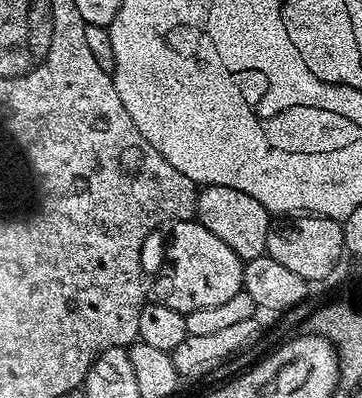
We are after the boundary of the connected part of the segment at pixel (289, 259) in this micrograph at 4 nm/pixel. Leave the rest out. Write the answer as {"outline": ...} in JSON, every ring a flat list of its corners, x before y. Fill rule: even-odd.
{"outline":[[294,214,271,223,268,230,266,255,276,258,287,270,300,274,308,282,325,282,333,266,344,257,346,234,343,225,327,216]]}

